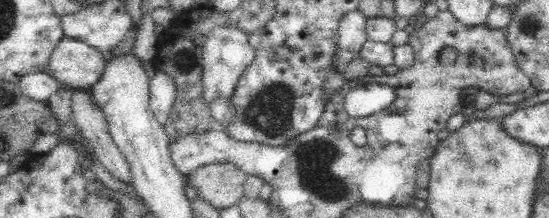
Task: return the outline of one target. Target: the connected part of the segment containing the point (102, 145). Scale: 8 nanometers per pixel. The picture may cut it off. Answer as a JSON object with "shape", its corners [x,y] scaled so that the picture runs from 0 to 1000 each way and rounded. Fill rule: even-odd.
{"shape":[[[155,413],[135,422],[129,505],[133,569],[148,606],[148,624],[158,642],[173,725],[213,826],[231,849],[239,844],[233,743],[204,638],[195,546],[175,472],[155,431]]]}

